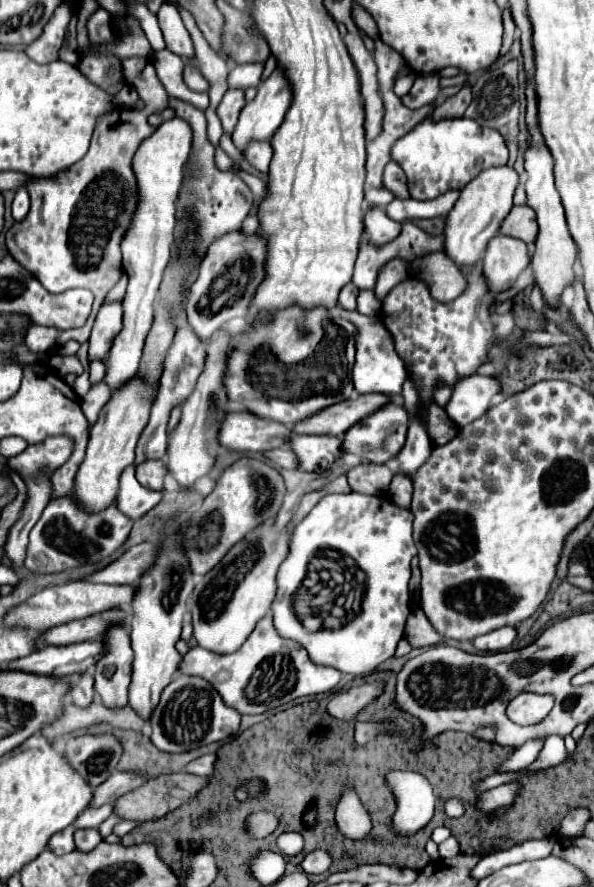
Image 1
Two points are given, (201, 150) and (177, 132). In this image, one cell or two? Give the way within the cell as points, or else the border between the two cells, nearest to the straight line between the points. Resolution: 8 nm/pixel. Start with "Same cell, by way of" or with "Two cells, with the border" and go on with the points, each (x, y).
Two cells, with the border (176, 117), (187, 121), (193, 131), (193, 145), (190, 158), (185, 166), (185, 179), (183, 180), (176, 203), (176, 217), (179, 222)

